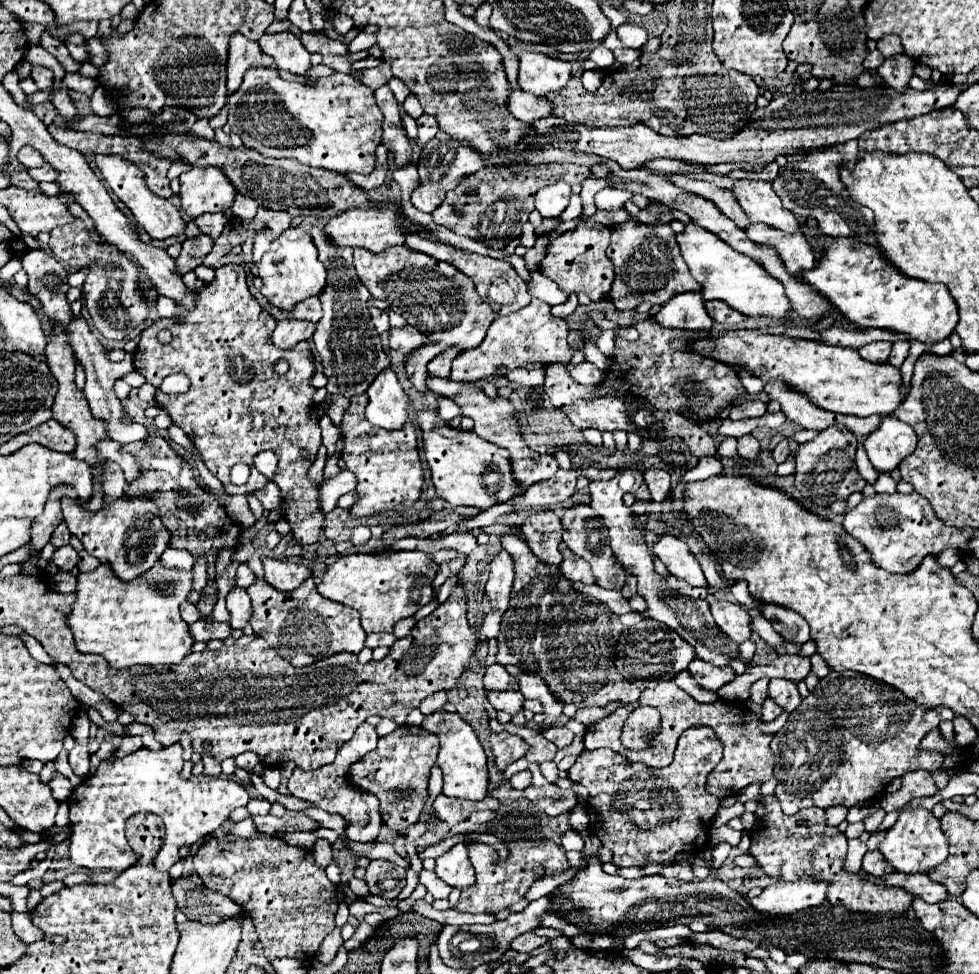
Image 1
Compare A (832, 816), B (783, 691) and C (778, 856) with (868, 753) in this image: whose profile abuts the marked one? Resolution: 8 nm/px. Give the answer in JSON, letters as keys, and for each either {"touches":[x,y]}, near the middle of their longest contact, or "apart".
{"A":{"touches":[836,806]},"B":{"touches":[796,707]},"C":{"touches":[797,811]}}

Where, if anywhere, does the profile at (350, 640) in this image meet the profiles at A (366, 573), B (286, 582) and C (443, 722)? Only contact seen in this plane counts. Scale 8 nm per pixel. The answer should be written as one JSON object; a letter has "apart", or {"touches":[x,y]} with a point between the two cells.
{"A":{"touches":[342,605]},"B":{"touches":[287,592]},"C":"apart"}

